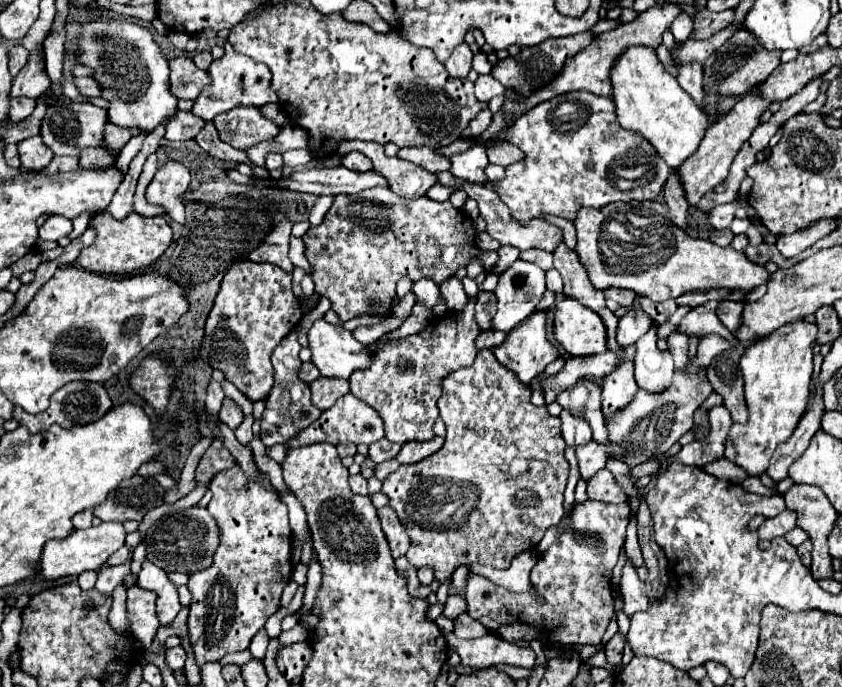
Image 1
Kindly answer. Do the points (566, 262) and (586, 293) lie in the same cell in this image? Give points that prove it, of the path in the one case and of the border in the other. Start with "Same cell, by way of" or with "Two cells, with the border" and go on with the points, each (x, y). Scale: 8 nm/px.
Same cell, by way of (577, 277)

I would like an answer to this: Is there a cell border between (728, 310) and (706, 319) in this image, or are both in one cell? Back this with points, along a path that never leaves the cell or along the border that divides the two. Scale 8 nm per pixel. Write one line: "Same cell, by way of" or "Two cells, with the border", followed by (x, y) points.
Two cells, with the border (722, 300), (719, 303), (719, 306), (716, 310), (717, 317), (721, 320), (722, 326), (725, 326), (727, 329), (729, 329), (729, 331), (733, 332)

